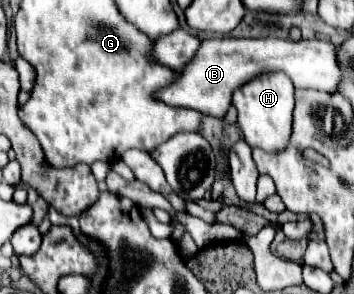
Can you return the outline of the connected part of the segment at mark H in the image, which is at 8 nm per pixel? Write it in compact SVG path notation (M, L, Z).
M268 72L242 84L232 92L232 106L238 112L238 126L248 146L266 152L280 152L286 148L292 132L294 86L284 72Z

